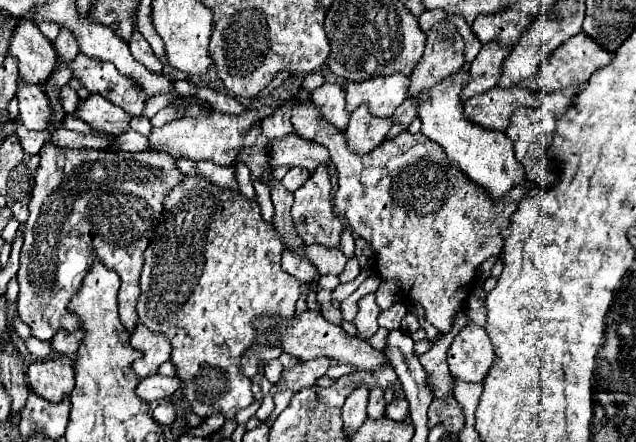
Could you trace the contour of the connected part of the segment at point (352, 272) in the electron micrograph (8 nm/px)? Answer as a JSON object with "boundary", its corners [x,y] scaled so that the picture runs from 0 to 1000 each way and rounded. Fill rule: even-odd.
{"boundary":[[[558,581],[547,586],[539,615],[533,622],[535,640],[557,633],[568,615],[568,604]]]}

